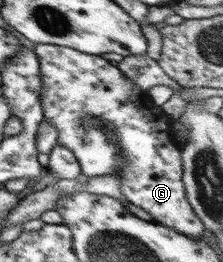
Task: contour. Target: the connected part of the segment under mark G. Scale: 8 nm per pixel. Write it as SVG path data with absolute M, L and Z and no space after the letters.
M36 44L34 52L38 56L38 61L40 62L40 75L43 80L41 106L44 118L56 128L56 131L58 132L58 143L73 151L73 154L79 161L82 173L85 174L85 176L88 176L88 178L105 176L107 174L118 174L118 176L120 176L120 191L125 195L125 198L129 202L135 204L135 206L143 208L147 214L150 214L154 218L155 223L176 230L178 233L187 235L188 237L200 237L203 232L205 232L205 227L201 222L201 219L197 216L197 213L192 209L190 202L187 200L185 183L182 179L184 170L180 153L181 145L179 145L179 142L176 140L175 131L172 128L173 119L169 115L164 114L160 106L153 103L147 92L138 89L133 82L129 82L129 78L125 78L117 64L103 59L101 55L87 54L80 50L54 44Z

